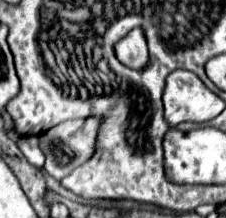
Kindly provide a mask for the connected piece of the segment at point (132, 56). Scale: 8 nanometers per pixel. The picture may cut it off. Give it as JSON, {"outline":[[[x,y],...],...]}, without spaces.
{"outline":[[[139,29],[129,31],[121,41],[115,45],[117,59],[123,65],[129,65],[133,69],[143,69],[147,65],[147,41],[145,35]]]}

